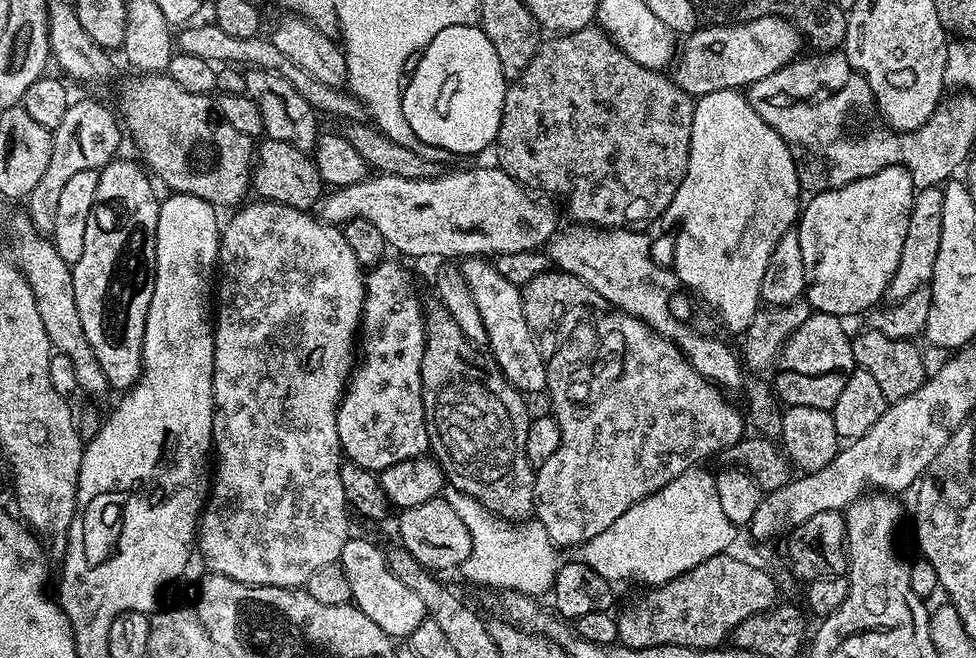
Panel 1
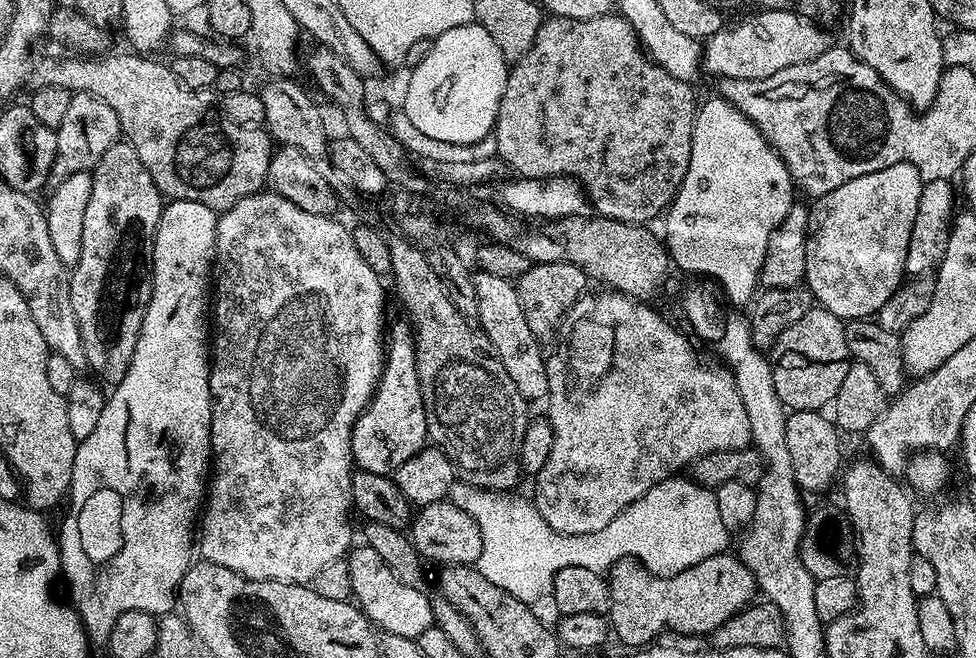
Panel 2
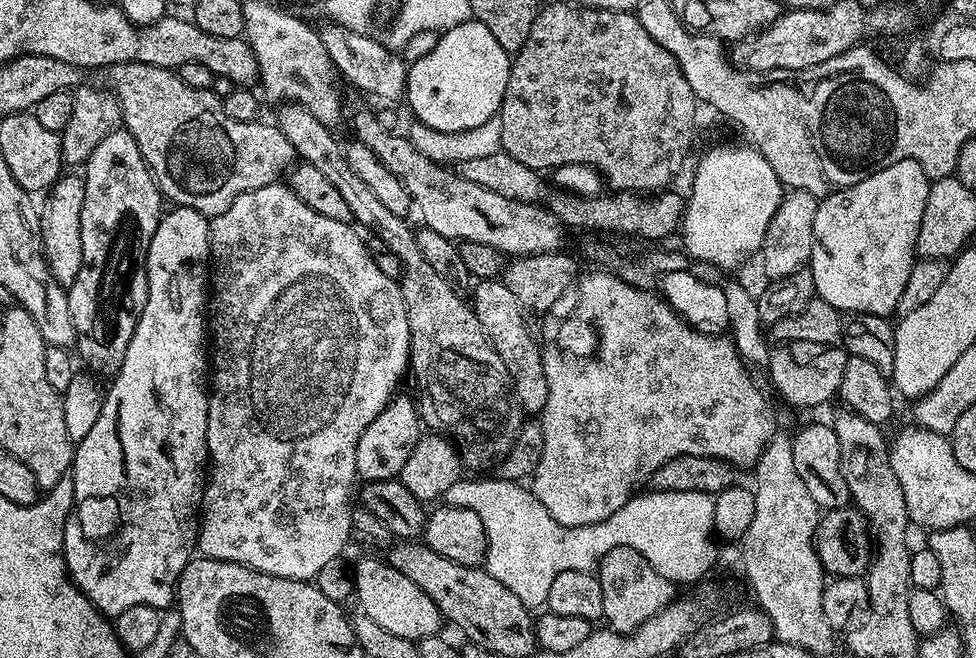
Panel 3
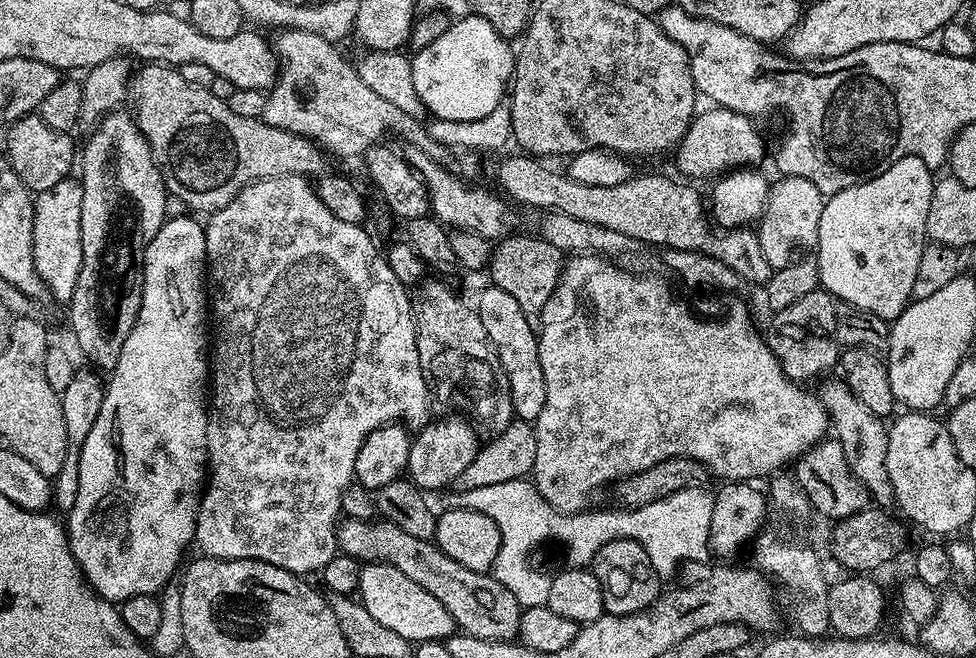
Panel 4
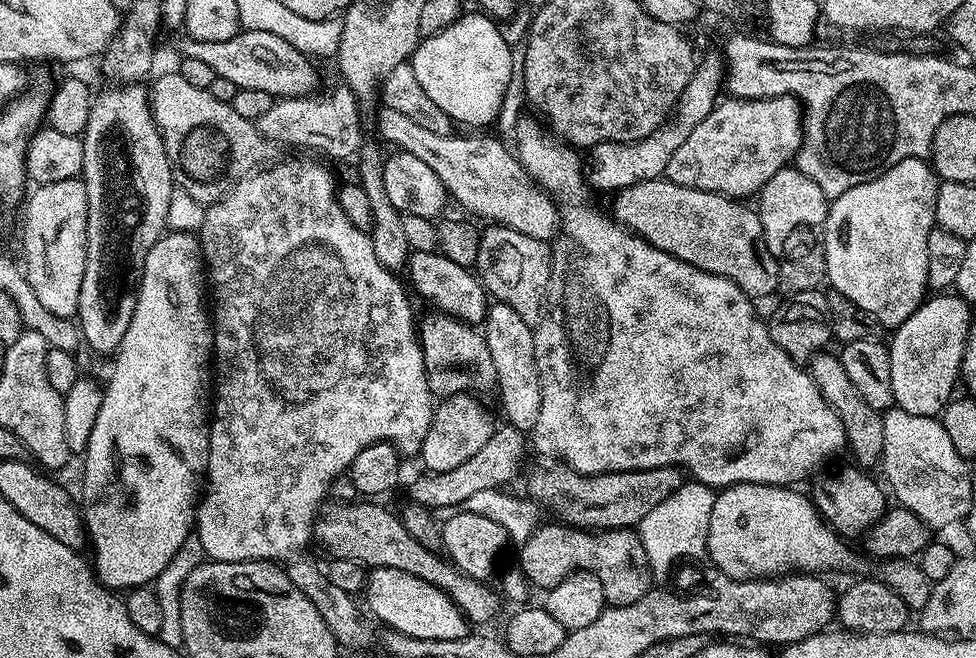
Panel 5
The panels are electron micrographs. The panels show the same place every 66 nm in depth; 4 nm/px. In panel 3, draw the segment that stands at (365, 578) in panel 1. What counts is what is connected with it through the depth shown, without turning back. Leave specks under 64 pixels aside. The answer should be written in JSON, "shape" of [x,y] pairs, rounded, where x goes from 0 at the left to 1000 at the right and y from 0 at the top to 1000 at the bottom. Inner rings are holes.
{"shape":[[[377,845],[363,857],[363,906],[366,913],[369,910],[368,929],[383,939],[391,957],[408,964],[408,970],[429,976],[438,967],[448,965],[452,959],[453,938],[446,915],[435,900],[428,897],[428,891],[424,891],[416,872],[404,866],[392,850],[389,851]]]}

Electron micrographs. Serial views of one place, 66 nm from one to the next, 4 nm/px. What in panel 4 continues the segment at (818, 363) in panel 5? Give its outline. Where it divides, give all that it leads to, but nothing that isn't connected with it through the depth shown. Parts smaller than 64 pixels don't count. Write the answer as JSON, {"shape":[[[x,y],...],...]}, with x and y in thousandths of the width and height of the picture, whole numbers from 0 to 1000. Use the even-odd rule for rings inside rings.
{"shape":[[[845,576],[839,585],[841,590],[838,591],[838,600],[840,614],[848,626],[848,641],[855,667],[863,678],[863,690],[867,690],[867,702],[875,726],[879,726],[881,737],[889,746],[892,764],[898,769],[910,769],[910,764],[913,767],[917,748],[908,711],[911,646],[900,629],[895,629],[895,623],[883,617],[883,611],[875,605],[871,587],[865,576],[852,576]]]}

